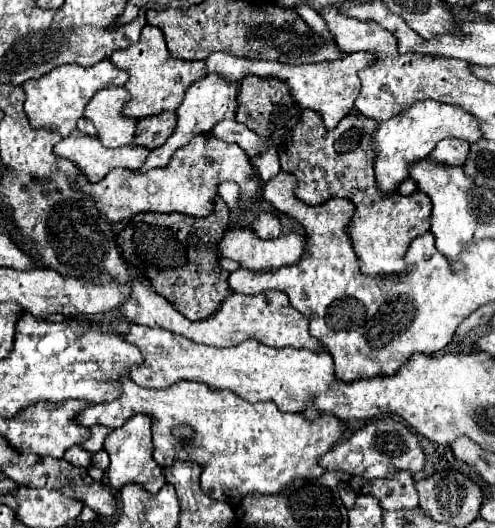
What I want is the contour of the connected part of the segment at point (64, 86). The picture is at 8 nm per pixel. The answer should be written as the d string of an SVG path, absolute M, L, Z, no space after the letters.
M110 60L98 62L92 68L82 68L78 64L64 64L58 70L52 70L44 78L38 80L28 80L22 84L26 92L26 102L24 102L24 112L28 114L30 126L32 128L46 128L46 130L56 130L62 136L68 136L70 132L76 130L76 122L84 116L86 104L92 100L92 96L110 86L124 86L128 80L128 74L124 70L114 68Z

